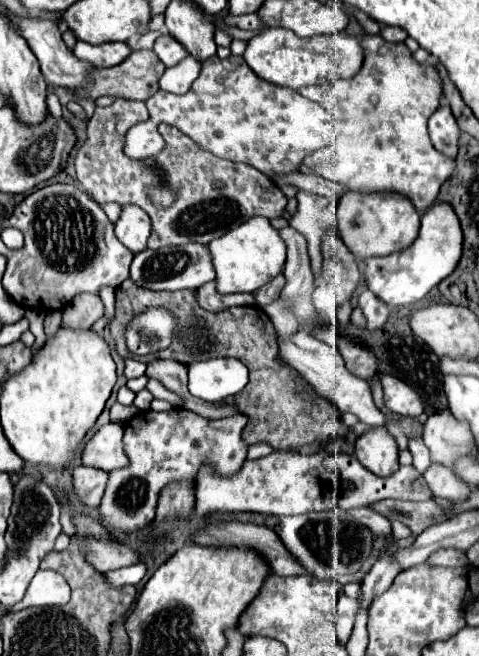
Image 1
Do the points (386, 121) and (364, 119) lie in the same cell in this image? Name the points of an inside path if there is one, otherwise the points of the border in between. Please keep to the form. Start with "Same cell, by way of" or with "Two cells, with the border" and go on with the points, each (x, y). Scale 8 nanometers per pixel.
Same cell, by way of (376, 114)

